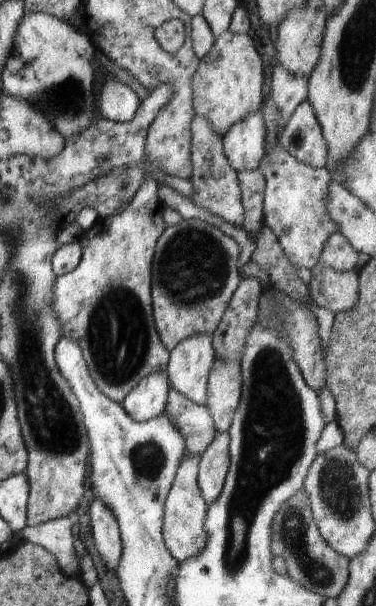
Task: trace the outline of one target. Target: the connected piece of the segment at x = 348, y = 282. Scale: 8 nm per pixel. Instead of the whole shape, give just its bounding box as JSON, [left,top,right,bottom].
[310,262,359,315]

